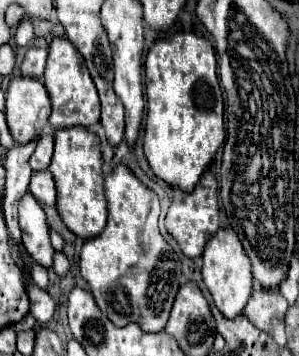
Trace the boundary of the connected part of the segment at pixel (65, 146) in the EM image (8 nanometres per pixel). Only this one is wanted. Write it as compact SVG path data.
M85 127L55 131L55 153L49 171L57 185L57 209L67 229L83 239L97 237L105 229L109 217L103 187L103 159L99 137Z

